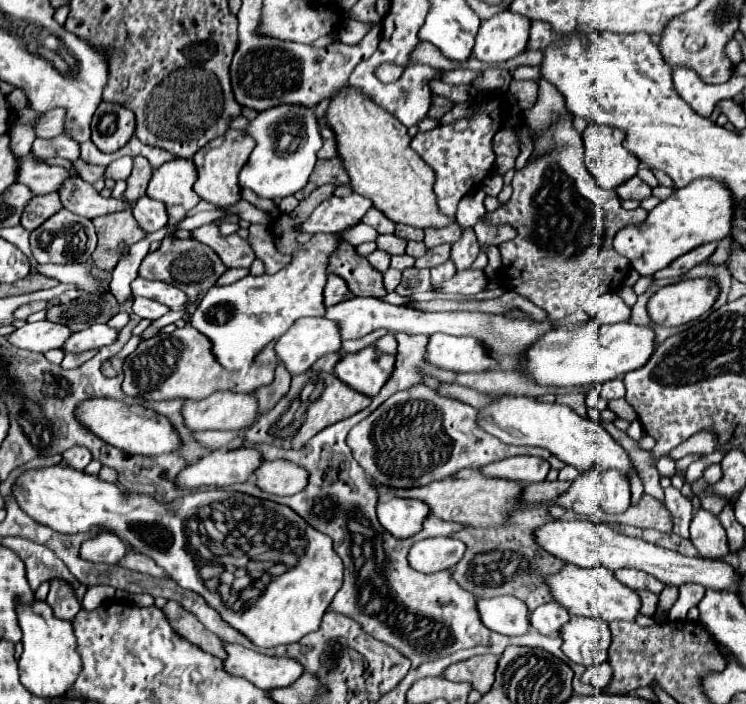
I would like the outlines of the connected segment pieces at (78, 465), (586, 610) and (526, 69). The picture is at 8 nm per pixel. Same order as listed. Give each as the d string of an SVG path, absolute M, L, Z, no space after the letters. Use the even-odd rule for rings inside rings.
M71 447L71 449L67 449L67 453L63 453L63 461L73 469L83 471L87 467L87 463L91 461L91 453L85 447Z
M565 565L563 571L549 575L547 585L551 587L553 599L569 609L571 615L583 615L583 617L595 617L603 619L605 623L611 621L635 621L641 609L641 599L637 591L625 587L615 579L611 571L605 567L595 569L581 569L575 565Z
M541 65L538 66L519 66L513 73L513 79L525 80L536 79L541 75Z

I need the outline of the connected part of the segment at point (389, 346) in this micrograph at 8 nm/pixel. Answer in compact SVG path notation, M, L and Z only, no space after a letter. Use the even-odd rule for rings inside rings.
M387 333L375 343L377 349L391 355L397 354L397 342L391 333Z

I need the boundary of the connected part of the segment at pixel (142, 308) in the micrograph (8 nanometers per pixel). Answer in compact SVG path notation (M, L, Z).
M135 297L135 303L133 303L133 311L143 317L143 319L159 319L163 317L167 311L171 311L169 307L163 307L161 303L155 303L151 299L145 299L145 297Z

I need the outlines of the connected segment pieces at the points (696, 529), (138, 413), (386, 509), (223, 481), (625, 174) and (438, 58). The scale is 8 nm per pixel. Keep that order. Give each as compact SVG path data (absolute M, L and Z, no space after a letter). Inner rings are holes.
M699 509L691 521L691 543L701 557L723 559L729 553L729 543L717 515Z
M89 399L87 403L81 403L77 417L89 431L131 455L161 455L177 453L179 449L183 449L183 441L171 421L147 407L127 405L115 399Z
M379 497L379 505L377 505L379 523L381 523L391 535L395 535L395 537L399 537L399 539L405 539L405 537L415 535L415 533L421 529L421 525L423 525L423 521L427 519L427 515L429 515L429 505L423 503L423 501L419 501L419 499L387 497L387 499L381 501L381 497Z
M221 447L197 463L189 465L183 475L179 475L181 487L231 487L235 483L247 481L257 467L263 463L263 457L253 447L227 449Z
M587 125L583 131L585 167L603 189L617 189L637 175L639 161L621 147L621 141L623 131L619 129Z
M422 41L411 53L412 63L428 64L434 68L453 70L459 69L462 64L448 60L432 43Z

